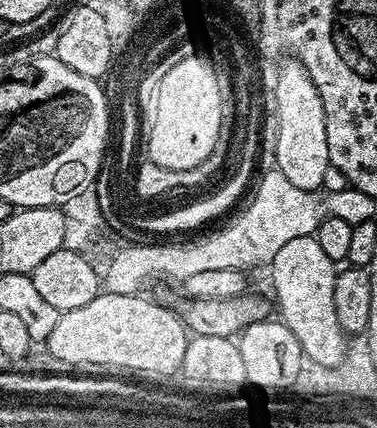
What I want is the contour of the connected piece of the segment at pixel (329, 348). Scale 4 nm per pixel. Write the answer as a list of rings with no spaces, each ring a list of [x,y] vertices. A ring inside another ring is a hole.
[[[307,234],[290,240],[278,248],[280,258],[280,290],[274,295],[274,302],[280,305],[279,317],[288,325],[290,332],[298,336],[298,344],[304,350],[309,363],[318,366],[322,362],[336,362],[343,367],[344,353],[349,353],[346,335],[338,324],[338,312],[334,312],[334,280],[338,273],[337,263],[322,252],[315,236]]]

